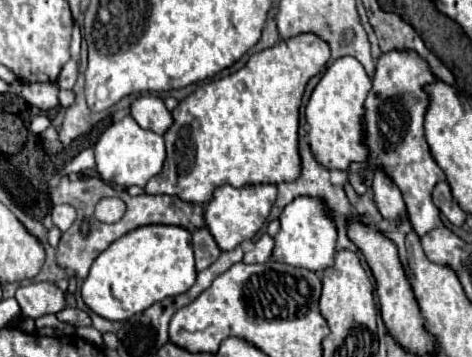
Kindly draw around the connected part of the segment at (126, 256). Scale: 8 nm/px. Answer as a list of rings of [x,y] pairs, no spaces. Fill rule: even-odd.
[[[143,225],[109,245],[91,265],[83,281],[85,305],[109,321],[125,321],[165,297],[187,293],[195,283],[191,233],[177,225]]]

